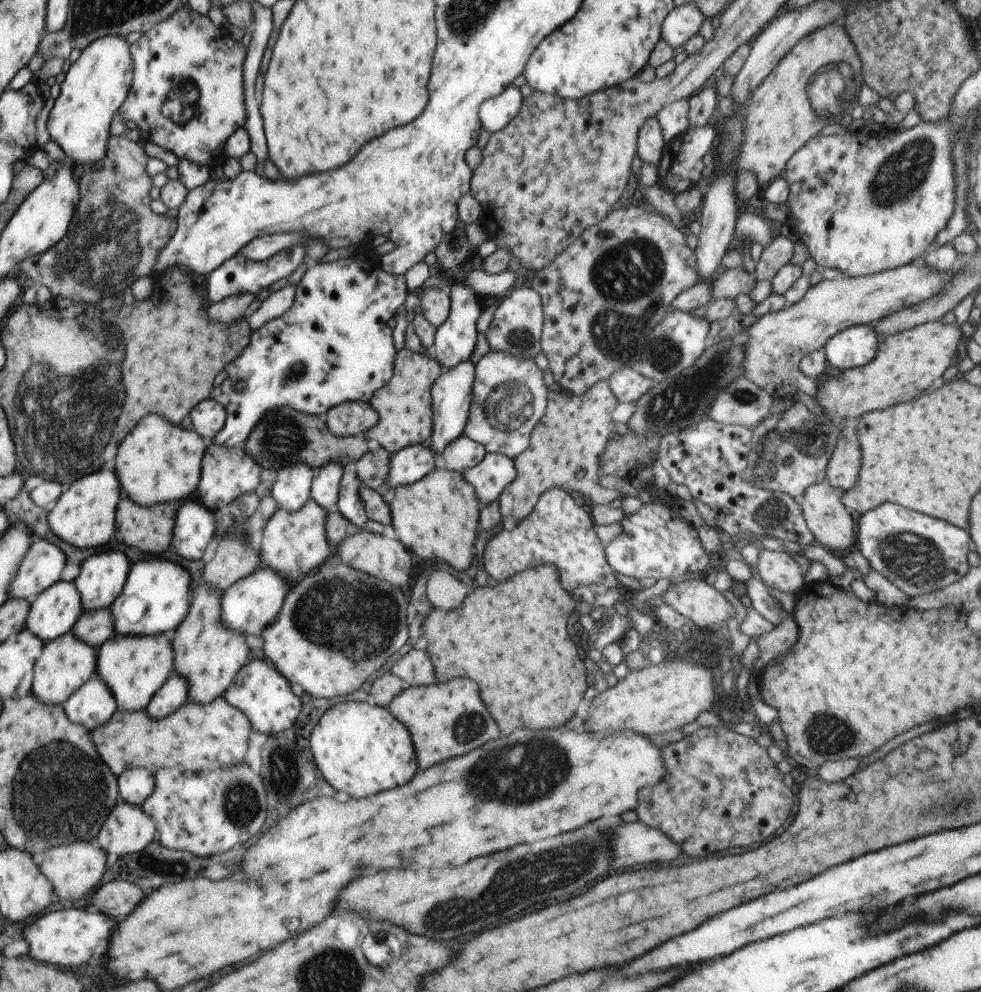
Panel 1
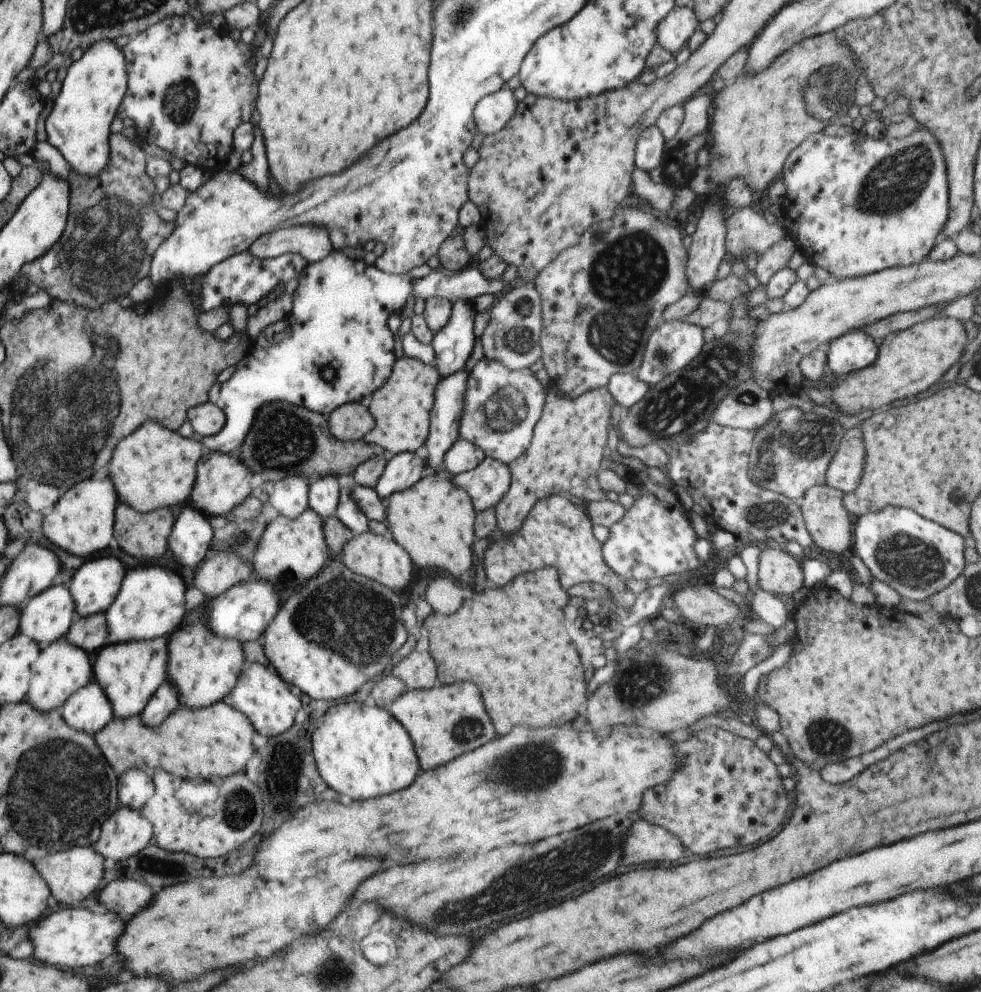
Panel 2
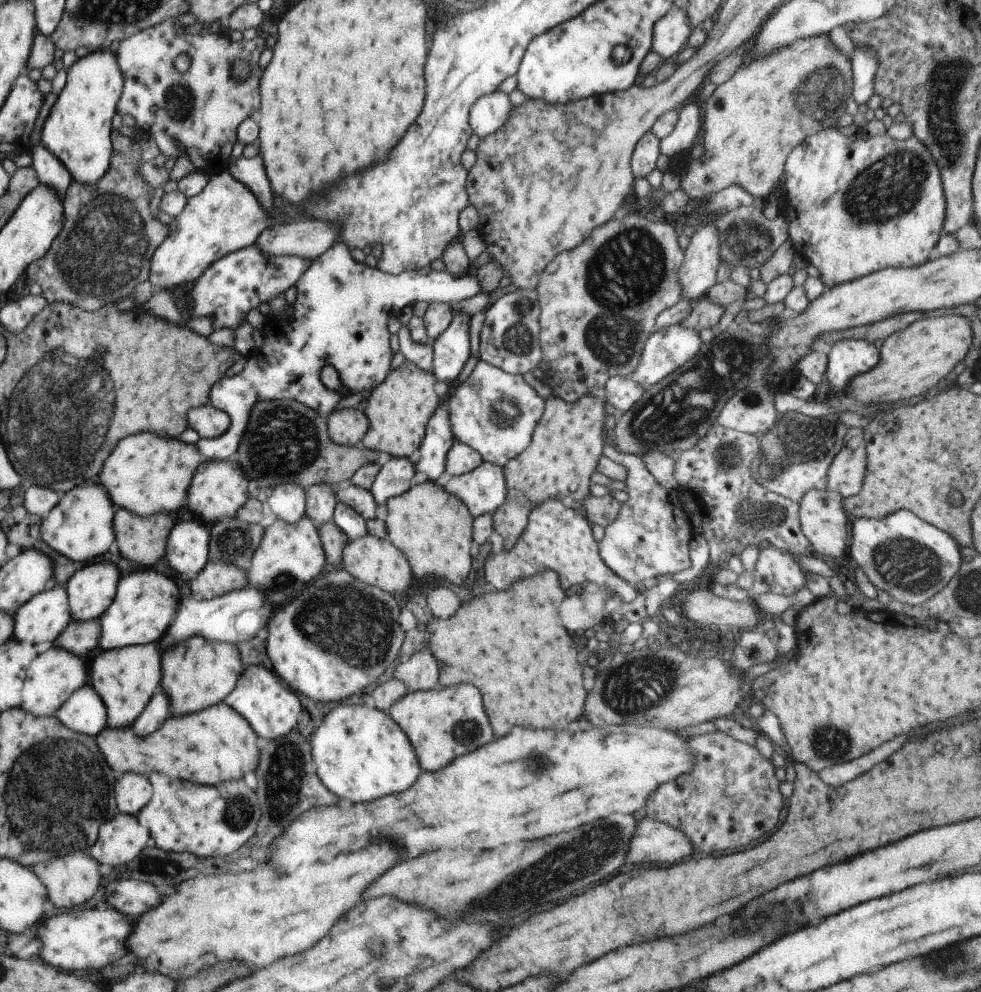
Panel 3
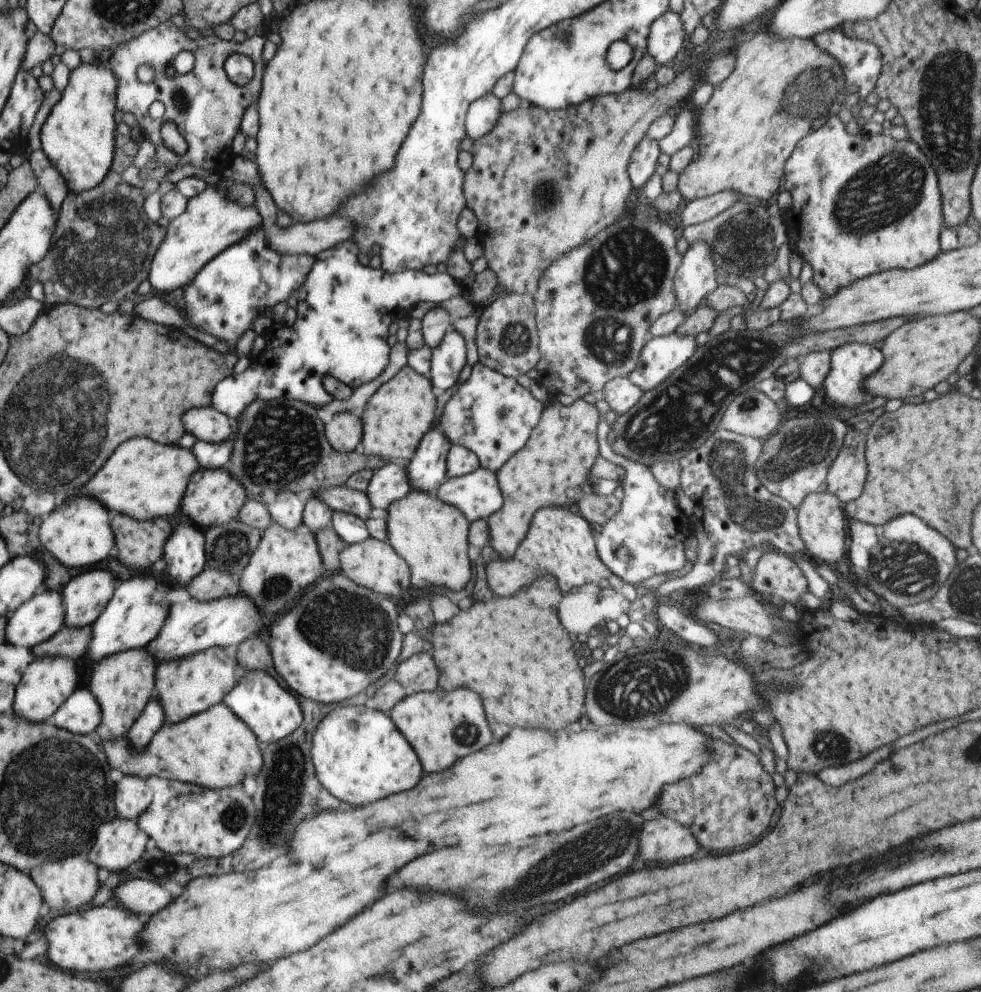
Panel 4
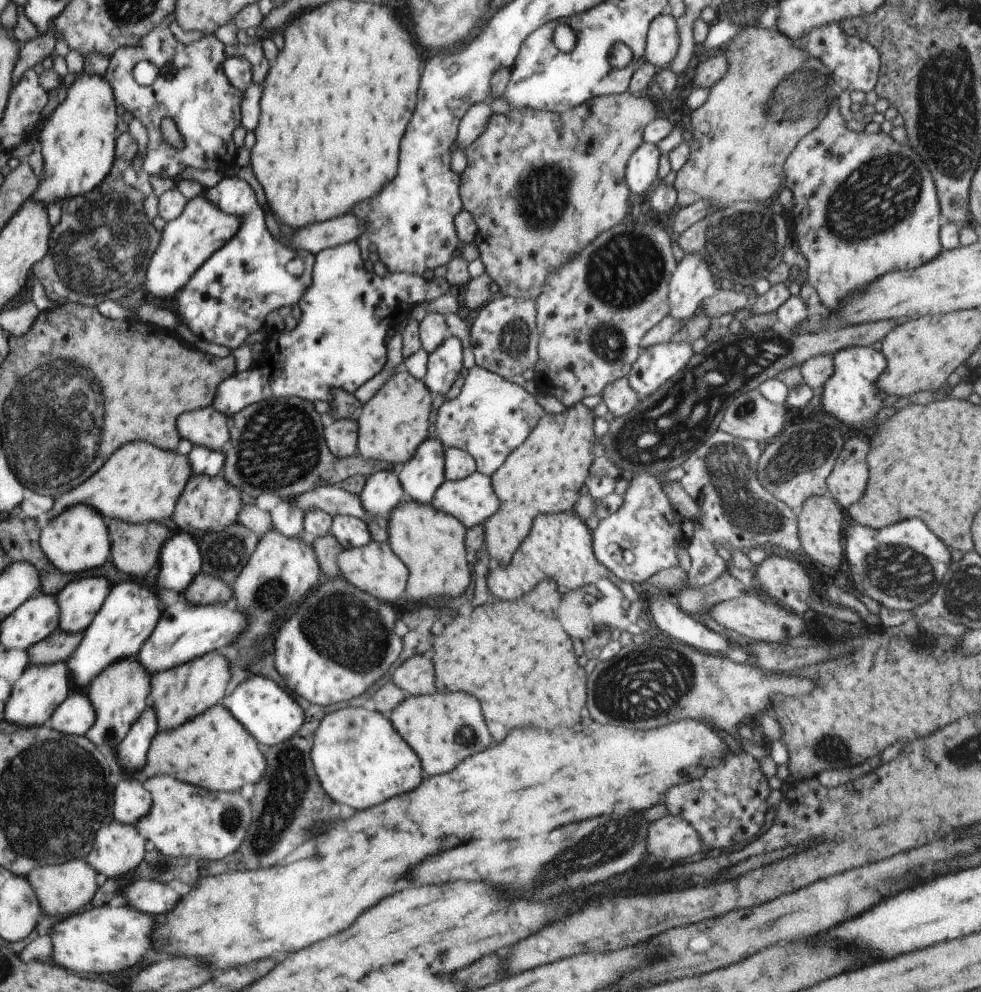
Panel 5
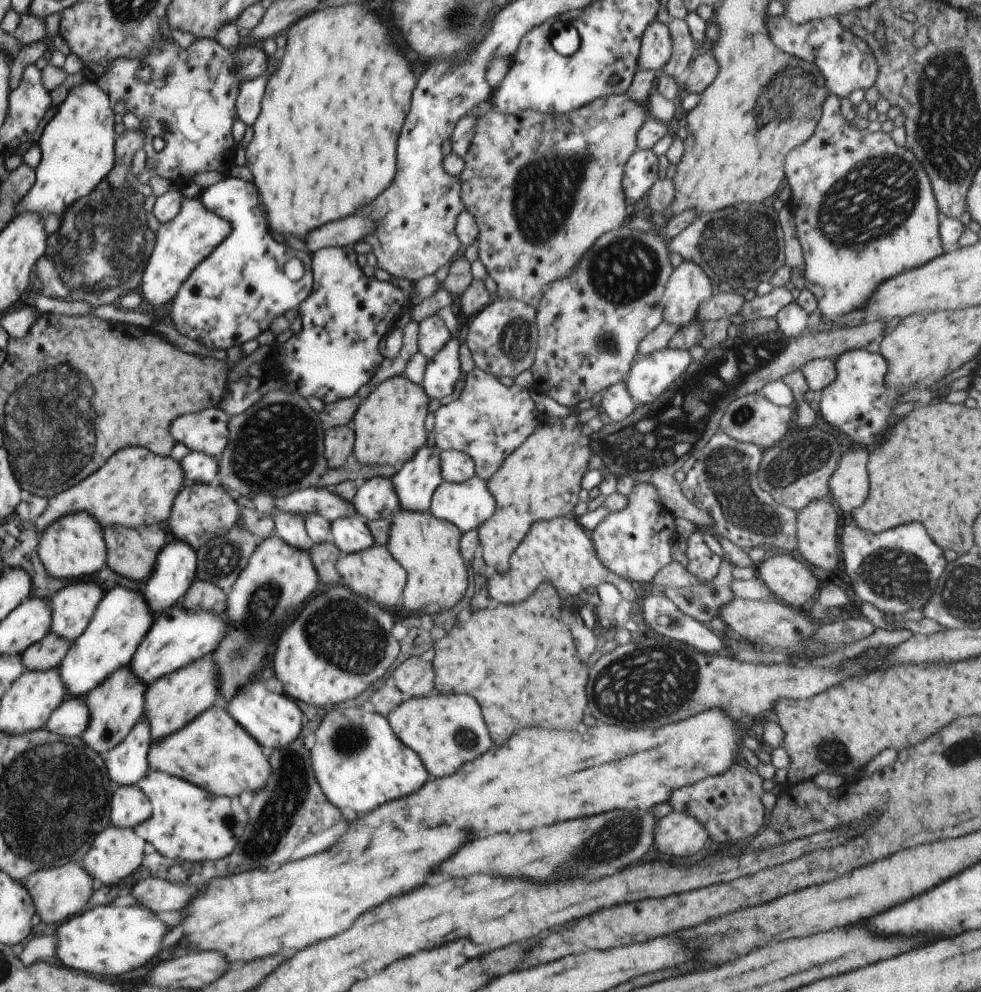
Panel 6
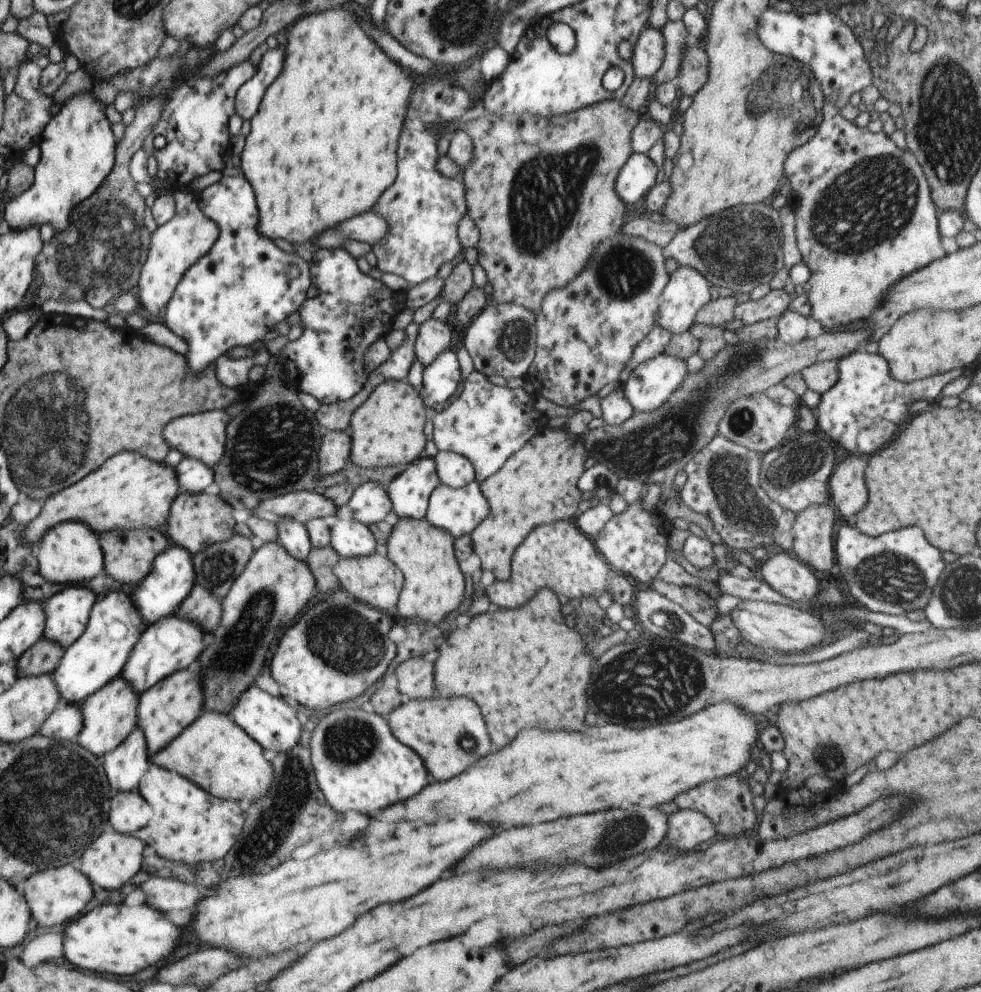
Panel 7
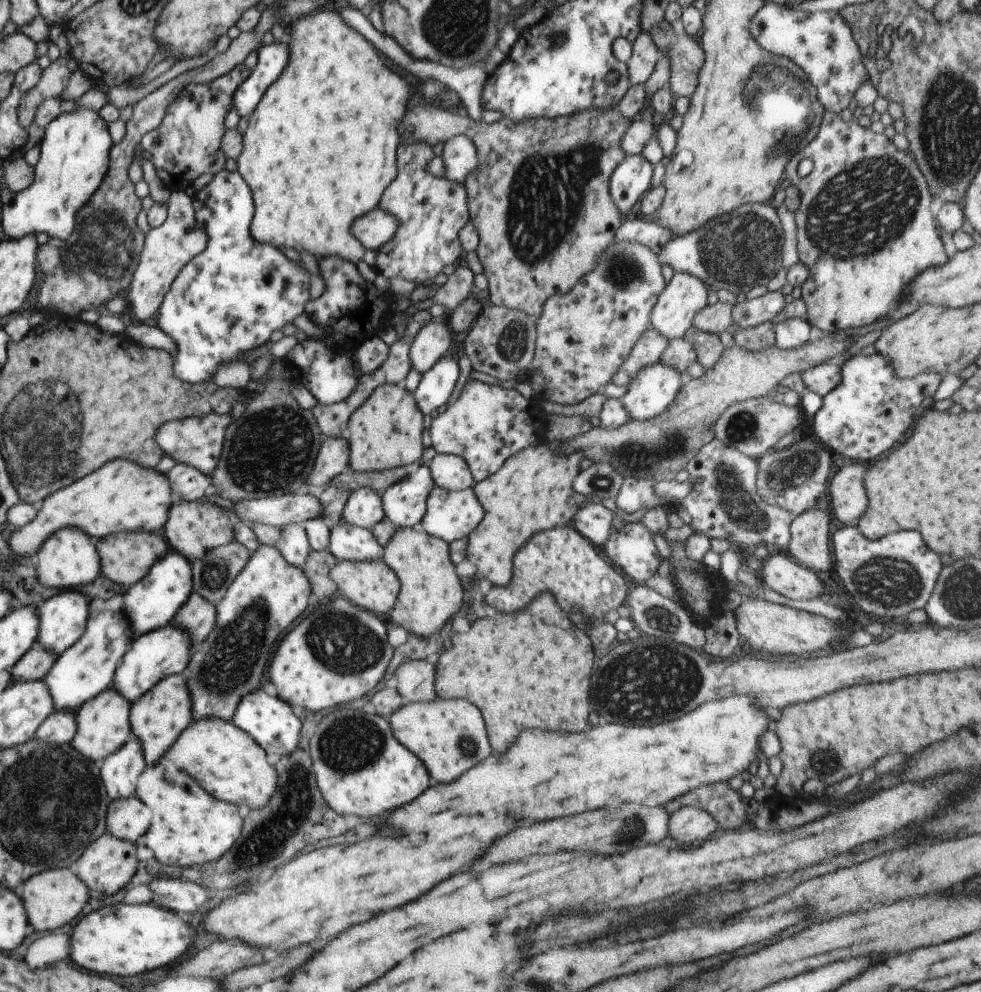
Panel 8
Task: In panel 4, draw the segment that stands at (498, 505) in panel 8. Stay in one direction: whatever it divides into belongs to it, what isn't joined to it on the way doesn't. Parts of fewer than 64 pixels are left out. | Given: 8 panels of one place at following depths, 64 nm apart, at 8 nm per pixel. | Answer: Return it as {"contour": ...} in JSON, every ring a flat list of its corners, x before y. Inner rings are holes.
{"contour":[[584,399,575,400,571,405,562,404,560,401,550,401,541,414,538,424,532,430,528,442,513,454,497,470,497,479,503,494,503,505,500,510,487,518,492,546,502,558,512,558,522,538,526,536,535,512,542,507,563,507,564,504,578,503,584,495,582,486,590,478,592,466,598,456,598,439,596,439,596,426,602,420,595,404]]}

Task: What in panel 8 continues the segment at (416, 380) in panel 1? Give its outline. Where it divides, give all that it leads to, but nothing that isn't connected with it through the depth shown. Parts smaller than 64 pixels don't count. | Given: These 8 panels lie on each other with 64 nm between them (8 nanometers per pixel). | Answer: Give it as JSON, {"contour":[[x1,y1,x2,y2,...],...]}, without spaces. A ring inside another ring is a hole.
{"contour":[[384,383,377,386,366,402,359,406,349,418,349,464,354,471,387,471,396,467,404,467,420,460,424,445,424,413,419,409,415,396,402,384]]}

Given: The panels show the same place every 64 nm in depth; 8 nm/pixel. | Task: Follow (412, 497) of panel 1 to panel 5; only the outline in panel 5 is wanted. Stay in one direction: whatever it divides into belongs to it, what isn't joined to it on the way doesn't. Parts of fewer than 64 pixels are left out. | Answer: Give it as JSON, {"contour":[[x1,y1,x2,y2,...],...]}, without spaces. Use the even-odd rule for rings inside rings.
{"contour":[[416,499,400,501,388,516,388,543,396,556,408,567,409,577,404,601,424,602,450,596,456,598,470,586,470,568,466,562,467,548,464,523,452,515,437,511,431,502]]}

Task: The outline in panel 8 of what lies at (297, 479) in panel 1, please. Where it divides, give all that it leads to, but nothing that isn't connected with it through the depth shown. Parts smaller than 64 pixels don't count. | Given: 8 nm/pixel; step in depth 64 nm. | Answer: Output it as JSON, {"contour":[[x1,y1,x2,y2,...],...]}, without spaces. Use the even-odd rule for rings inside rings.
{"contour":[[298,523,287,524,280,530,280,538,274,546,293,567,302,568,312,551,306,531]]}

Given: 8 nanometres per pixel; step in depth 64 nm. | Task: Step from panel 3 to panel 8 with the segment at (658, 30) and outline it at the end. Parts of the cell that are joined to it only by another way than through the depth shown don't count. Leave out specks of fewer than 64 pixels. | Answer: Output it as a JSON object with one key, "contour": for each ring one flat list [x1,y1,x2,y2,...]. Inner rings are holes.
{"contour":[[644,31,638,35,632,45,632,57,626,62,629,79,632,85,645,83,655,71,656,63,660,60,659,48,652,35]]}

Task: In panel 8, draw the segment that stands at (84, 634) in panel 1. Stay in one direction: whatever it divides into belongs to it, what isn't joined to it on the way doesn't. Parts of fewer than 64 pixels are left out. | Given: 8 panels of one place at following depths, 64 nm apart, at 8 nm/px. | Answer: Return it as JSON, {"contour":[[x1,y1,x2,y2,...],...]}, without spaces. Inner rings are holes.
{"contour":[[36,642,30,651,11,670,15,681,33,681,44,679,56,662,56,653,47,651,39,642]]}

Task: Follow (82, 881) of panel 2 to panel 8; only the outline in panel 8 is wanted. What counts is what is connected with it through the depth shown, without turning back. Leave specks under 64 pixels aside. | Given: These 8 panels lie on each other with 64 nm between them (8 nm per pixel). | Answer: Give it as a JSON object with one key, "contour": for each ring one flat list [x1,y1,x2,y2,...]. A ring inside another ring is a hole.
{"contour":[[72,867,50,869,35,874,22,882,16,892,26,905,28,920,31,920,34,930,40,930,40,932,56,930,72,922,82,912,90,898,87,884,74,872]]}

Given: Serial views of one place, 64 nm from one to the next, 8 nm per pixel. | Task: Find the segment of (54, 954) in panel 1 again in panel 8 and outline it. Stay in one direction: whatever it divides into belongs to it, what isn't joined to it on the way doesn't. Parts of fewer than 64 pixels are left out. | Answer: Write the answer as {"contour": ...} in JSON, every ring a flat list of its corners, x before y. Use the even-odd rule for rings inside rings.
{"contour":[[122,902,89,912,73,927,69,940,72,944,70,958,80,964,80,968,88,968,90,972,100,972,108,976,136,976,174,964,192,946,194,932,188,924,184,924,184,920,180,920,168,910,162,910,158,905,152,905,152,902,141,905,127,905]]}

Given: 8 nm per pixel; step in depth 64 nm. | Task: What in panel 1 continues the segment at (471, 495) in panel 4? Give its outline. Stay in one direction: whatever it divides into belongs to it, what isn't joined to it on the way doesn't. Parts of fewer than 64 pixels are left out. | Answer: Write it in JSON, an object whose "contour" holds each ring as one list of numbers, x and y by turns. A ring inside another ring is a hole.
{"contour":[[486,453,480,464,469,468,463,477,473,484,482,506,493,503,516,478,513,458,500,453]]}

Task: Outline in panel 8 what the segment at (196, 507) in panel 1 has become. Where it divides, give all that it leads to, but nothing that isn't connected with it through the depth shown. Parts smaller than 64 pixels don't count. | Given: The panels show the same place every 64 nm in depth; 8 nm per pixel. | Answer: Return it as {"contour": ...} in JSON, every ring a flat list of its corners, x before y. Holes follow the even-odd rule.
{"contour":[[173,550,154,564,150,574,124,590,122,612,131,621,133,634,140,636,166,627,168,623,174,623,175,616,181,610,183,604,191,598,192,592,191,562,187,557]]}

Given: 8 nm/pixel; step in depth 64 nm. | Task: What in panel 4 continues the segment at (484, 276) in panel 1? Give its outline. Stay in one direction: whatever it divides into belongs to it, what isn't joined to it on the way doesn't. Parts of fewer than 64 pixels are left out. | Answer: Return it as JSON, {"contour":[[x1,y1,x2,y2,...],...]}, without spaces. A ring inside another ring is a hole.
{"contour":[[352,240,340,242,340,244,336,244,335,247,329,248,324,252,321,252,319,255,315,256,314,264,312,265,311,271,308,272,302,286,298,290,298,303,296,306,296,321,292,326,280,325,274,326,271,329,265,329,260,331,260,335,263,338,264,346,260,351,255,350,250,356,250,365,244,372,240,374,236,374,236,376,229,376,224,379,222,382,216,386,212,406,215,409,219,409,221,413,228,415,234,426,238,424,238,418,240,418,241,414,246,411,246,408,249,404,254,403,256,400,264,399,266,401,270,401,271,399,294,399,297,401,305,402,306,404,312,405,317,409,326,406,329,402,334,400,333,396,329,394,325,386,323,385,323,378,326,375,335,376,340,382,347,384,352,390,355,390,362,384,366,384,366,382,370,382,370,380,374,380,374,378,378,378,383,372,386,370,389,363,389,354,391,351,391,346,388,345,388,328,390,328,390,324,392,322,401,322,403,318,406,317,412,310,412,308,423,300,424,302,446,302,446,300,450,300,450,298,454,298,454,296,464,296,468,291,467,286,464,286,462,283,456,282,456,279,453,276,450,276,448,272,437,272,435,274,427,274,424,271,415,271,412,269,408,269,402,271,401,273,389,273,380,269,373,269,370,266,364,266,360,264,358,261,358,246],[233,426,232,436,222,443,196,441,192,452,198,458,200,469,217,469,228,466,234,447,236,428]]}

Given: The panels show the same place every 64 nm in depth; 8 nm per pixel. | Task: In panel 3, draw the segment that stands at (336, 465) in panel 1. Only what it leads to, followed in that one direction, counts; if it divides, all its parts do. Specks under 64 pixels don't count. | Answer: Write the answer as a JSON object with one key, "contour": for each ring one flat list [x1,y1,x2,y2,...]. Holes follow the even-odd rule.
{"contour":[[322,483,312,485,306,490,306,510,305,514,310,517,317,528,333,520,333,512,337,503,337,492,332,489,332,485]]}

